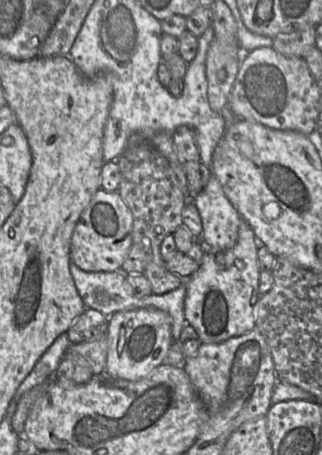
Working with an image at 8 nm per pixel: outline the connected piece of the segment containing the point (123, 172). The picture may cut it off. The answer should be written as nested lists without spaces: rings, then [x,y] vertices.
[[[150,143],[127,146],[116,160],[120,171],[120,183],[117,189],[133,216],[132,241],[145,255],[143,275],[149,280],[153,294],[165,294],[179,286],[185,280],[171,273],[160,254],[164,238],[173,235],[183,225],[182,210],[186,196],[182,192],[169,162]]]

